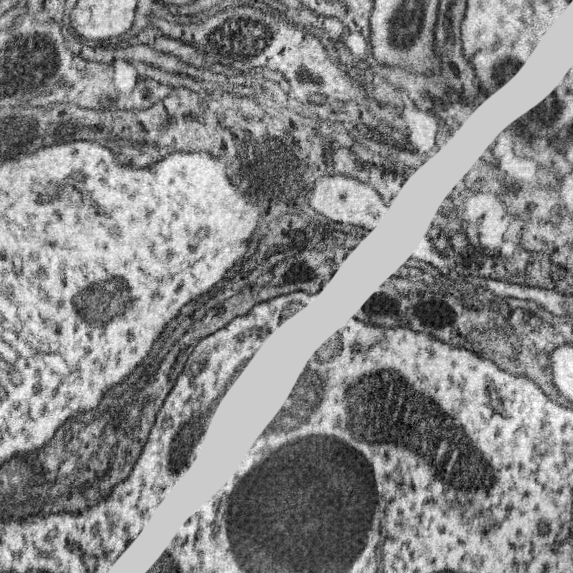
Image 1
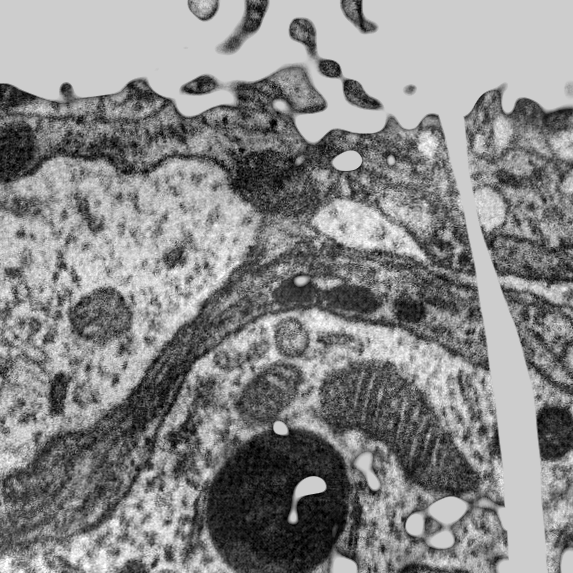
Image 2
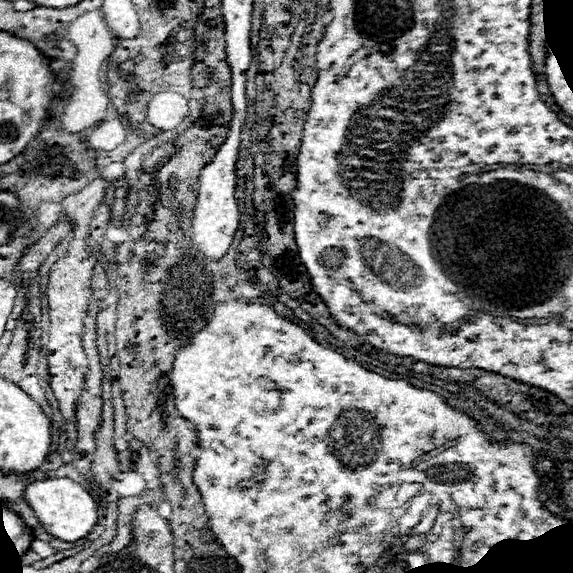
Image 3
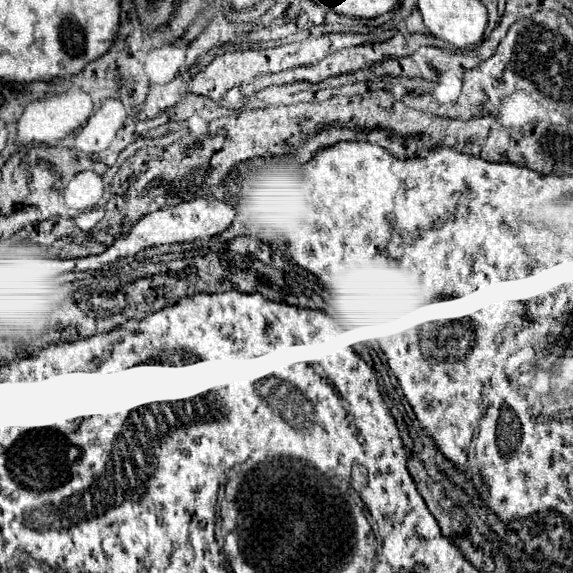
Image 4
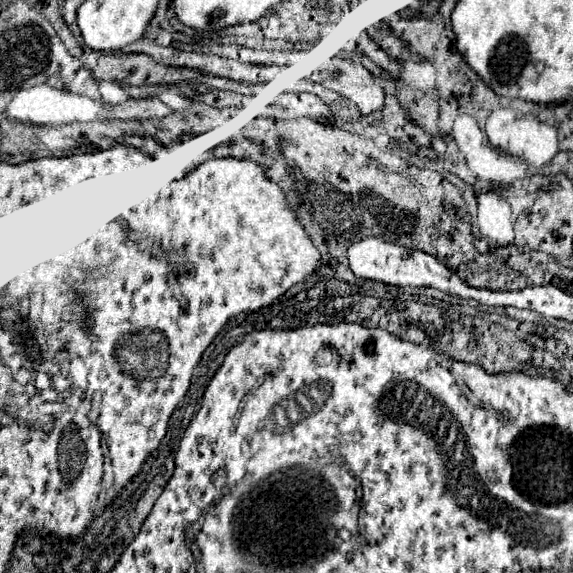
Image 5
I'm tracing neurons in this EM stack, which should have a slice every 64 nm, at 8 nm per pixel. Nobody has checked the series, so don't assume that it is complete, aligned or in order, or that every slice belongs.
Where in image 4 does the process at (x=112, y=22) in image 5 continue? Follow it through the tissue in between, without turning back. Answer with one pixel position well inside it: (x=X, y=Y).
(x=451, y=16)

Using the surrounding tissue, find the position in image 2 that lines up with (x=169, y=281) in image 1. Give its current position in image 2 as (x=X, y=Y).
(x=158, y=291)

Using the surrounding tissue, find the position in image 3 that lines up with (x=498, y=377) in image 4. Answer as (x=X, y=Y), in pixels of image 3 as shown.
(x=411, y=475)

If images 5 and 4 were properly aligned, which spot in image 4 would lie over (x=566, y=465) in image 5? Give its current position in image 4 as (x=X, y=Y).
(x=19, y=465)

